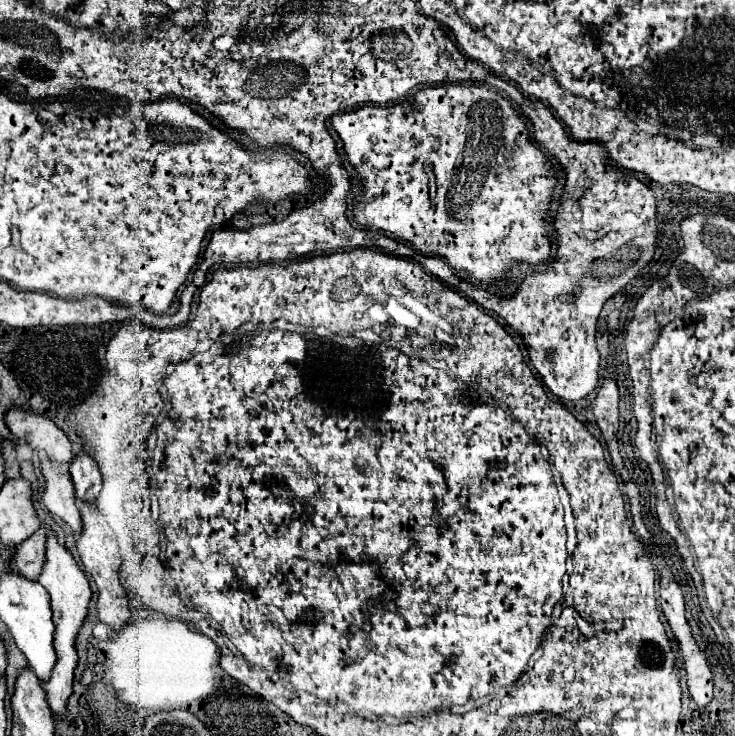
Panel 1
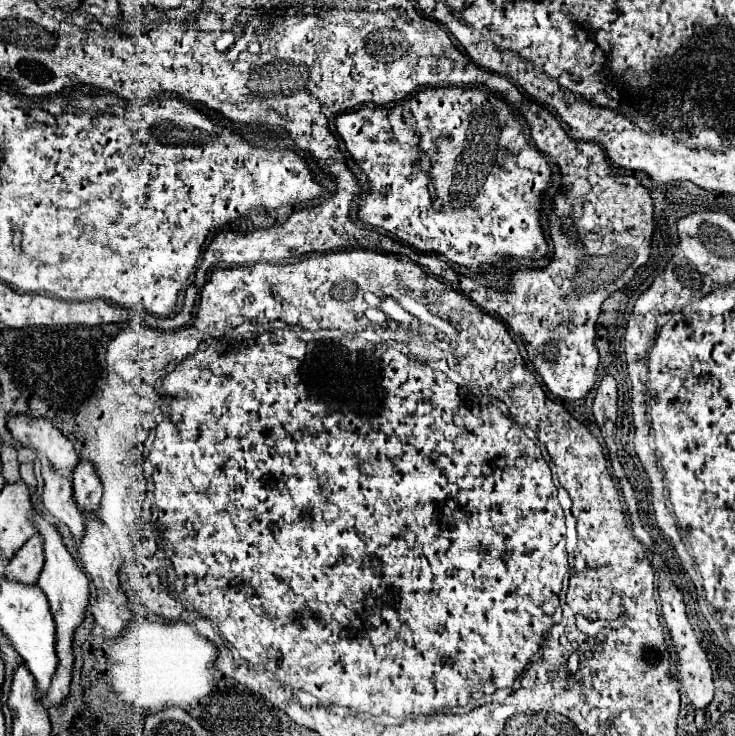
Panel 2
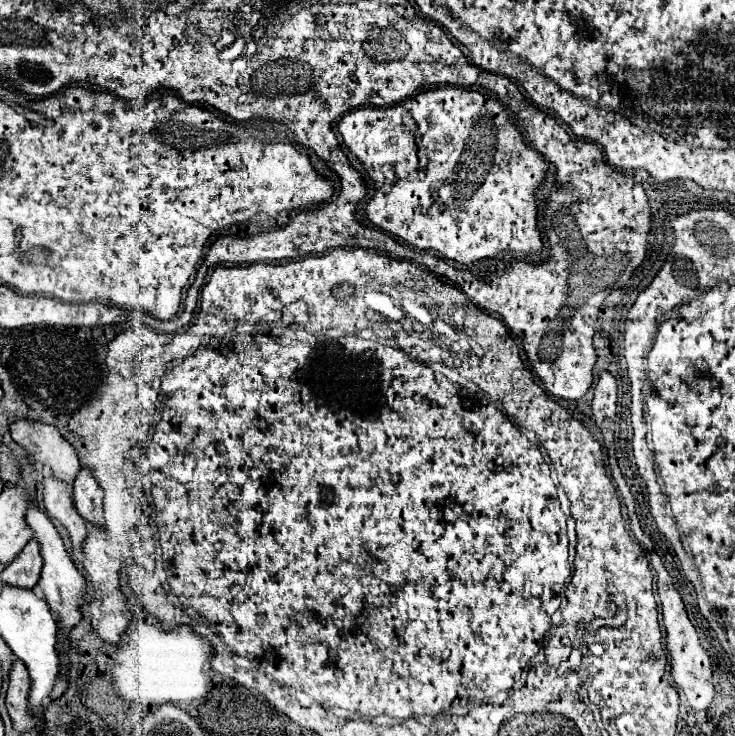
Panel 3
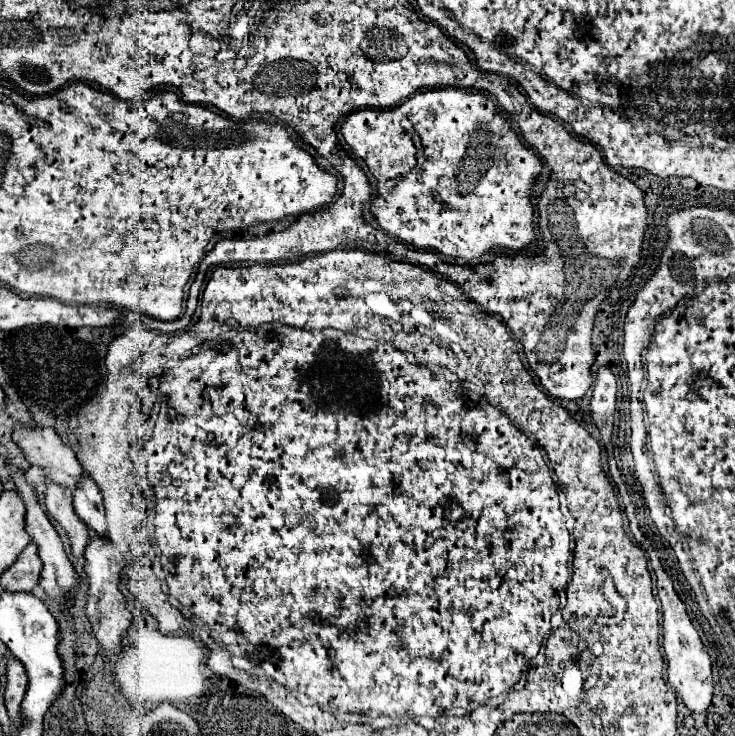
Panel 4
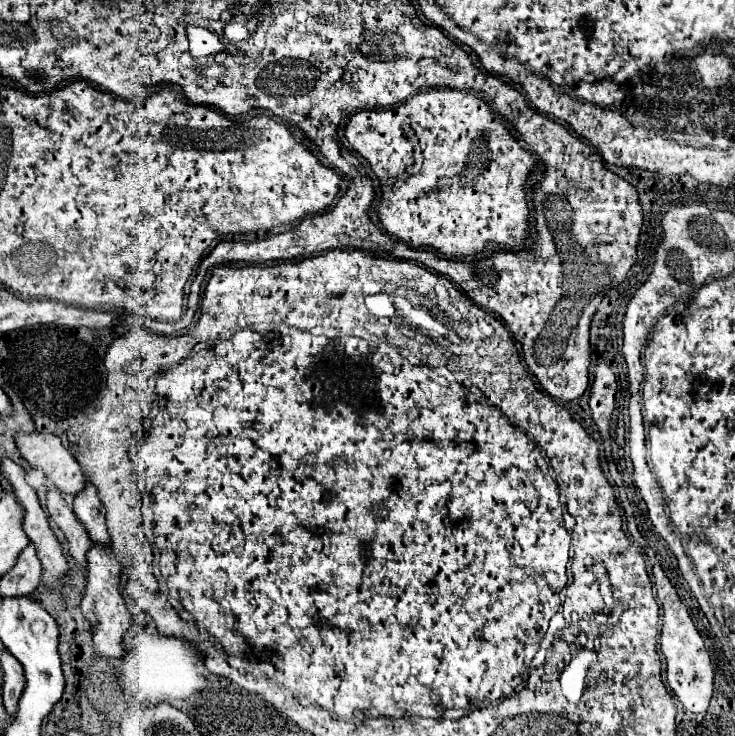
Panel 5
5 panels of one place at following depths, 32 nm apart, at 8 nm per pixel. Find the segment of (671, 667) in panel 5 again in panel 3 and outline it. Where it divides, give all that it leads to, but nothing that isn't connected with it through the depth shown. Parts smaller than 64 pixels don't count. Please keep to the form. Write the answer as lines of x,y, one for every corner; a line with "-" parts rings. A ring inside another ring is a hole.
666,566
654,568
658,574
658,582
656,582
656,590
662,602
662,618
664,618
664,626
666,626
666,634
668,634
668,654
670,654
670,666
672,666
672,682
678,686
680,694
686,698
686,702
690,704
690,708
694,710
706,710
714,698
714,686
712,686
712,668
710,668
710,658
706,654
706,650
702,648
698,634
692,626
692,622
688,620
684,602
680,592
674,588
672,576
668,572

